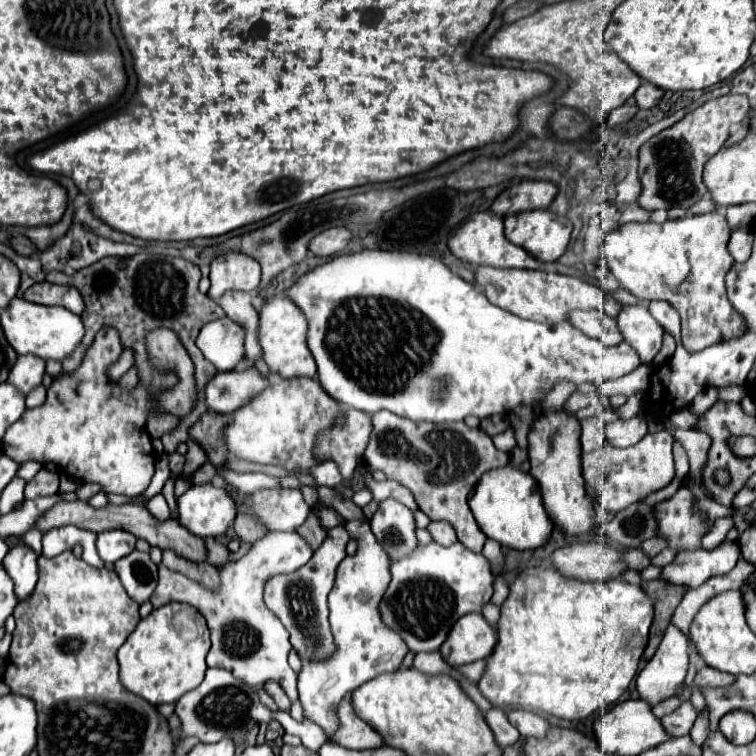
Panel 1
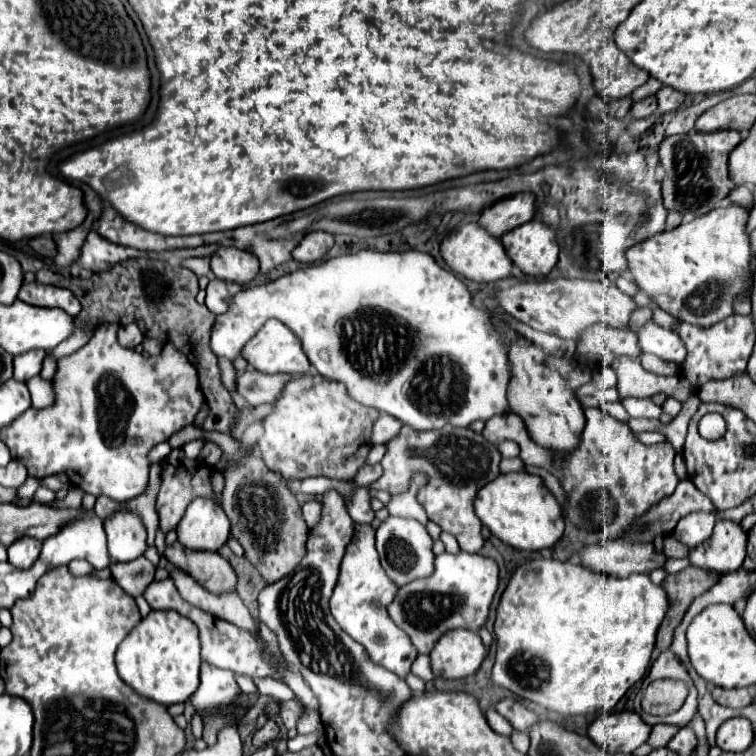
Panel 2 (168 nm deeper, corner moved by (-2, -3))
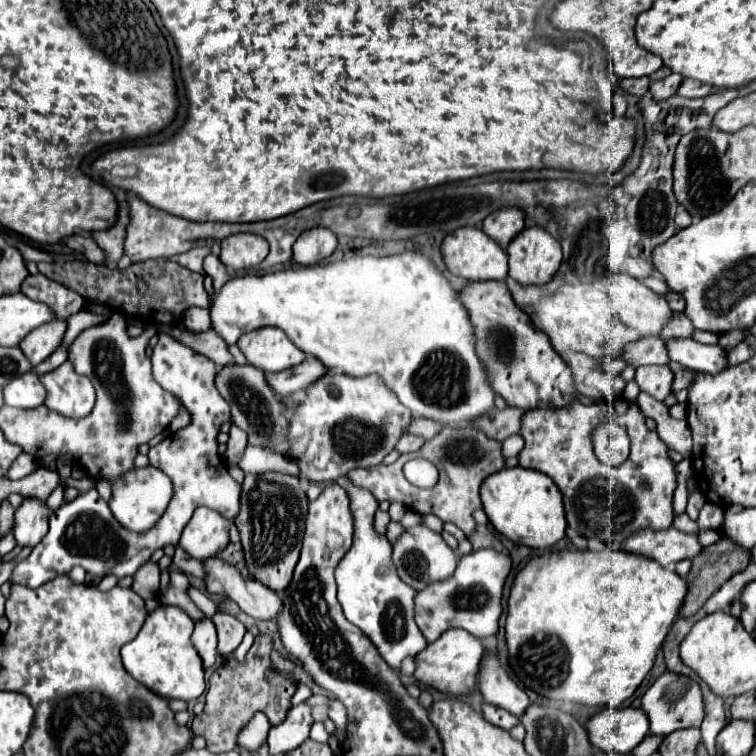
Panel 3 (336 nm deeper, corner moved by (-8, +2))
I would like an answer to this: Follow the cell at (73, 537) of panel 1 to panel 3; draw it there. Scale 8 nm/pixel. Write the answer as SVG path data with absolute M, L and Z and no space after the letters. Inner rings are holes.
M166 333L158 335L158 343L152 351L152 377L162 389L176 395L192 417L188 427L172 433L168 439L156 447L150 447L148 451L150 465L164 471L174 483L174 497L166 513L152 529L134 533L120 527L108 503L98 495L96 489L80 493L74 501L64 503L50 515L50 531L32 549L32 553L14 567L12 583L34 589L56 575L66 575L76 565L96 577L116 573L116 577L122 579L134 575L140 569L140 563L146 563L156 549L176 545L196 507L210 507L234 521L234 517L240 513L240 483L230 477L224 461L218 455L216 437L220 433L220 425L230 421L230 407L214 387L216 371L216 365L208 357L184 347Z

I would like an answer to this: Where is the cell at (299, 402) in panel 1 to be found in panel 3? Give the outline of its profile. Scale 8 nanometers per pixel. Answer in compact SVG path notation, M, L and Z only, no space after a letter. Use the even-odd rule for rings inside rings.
M346 373L324 375L306 391L306 399L290 419L292 451L288 459L300 465L300 479L336 481L356 467L374 467L396 447L406 427L414 419L378 375L352 377Z

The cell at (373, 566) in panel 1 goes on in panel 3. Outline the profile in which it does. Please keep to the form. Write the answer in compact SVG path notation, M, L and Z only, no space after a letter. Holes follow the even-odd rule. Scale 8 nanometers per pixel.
M340 477L336 483L344 485L352 499L352 513L356 519L356 533L350 551L340 559L334 569L336 585L338 585L338 601L344 609L344 615L350 623L360 627L368 639L376 645L382 659L398 669L400 661L408 655L418 655L428 643L414 621L414 597L416 589L406 585L392 563L392 545L386 537L376 535L372 527L374 513L378 509L378 501L364 489L354 487L346 477Z

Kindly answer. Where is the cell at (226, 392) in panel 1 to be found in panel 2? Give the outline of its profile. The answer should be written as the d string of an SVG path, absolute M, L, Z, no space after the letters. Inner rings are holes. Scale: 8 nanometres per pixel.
M246 370L242 374L238 374L236 378L236 392L252 406L260 406L260 404L272 404L278 396L278 392L284 388L286 380L290 380L290 376L286 374L262 374L258 370Z

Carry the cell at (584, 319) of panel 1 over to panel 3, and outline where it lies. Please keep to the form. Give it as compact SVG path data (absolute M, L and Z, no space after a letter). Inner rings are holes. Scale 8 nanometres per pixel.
M648 337L648 339L640 339L636 343L630 343L628 349L624 351L622 359L632 367L640 367L640 365L648 365L648 363L654 363L654 365L670 363L666 343L660 337Z

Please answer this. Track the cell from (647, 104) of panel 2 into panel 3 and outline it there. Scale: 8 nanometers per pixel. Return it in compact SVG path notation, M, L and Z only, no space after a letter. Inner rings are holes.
M674 73L674 79L666 77L666 79L660 79L660 81L652 83L650 85L650 93L652 93L654 99L668 99L678 91L682 81L684 81L684 77L680 73Z

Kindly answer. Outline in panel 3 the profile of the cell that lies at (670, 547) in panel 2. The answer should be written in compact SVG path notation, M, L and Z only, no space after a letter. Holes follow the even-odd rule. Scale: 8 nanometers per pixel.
M680 513L674 517L674 527L680 529L680 531L686 531L686 533L694 533L698 531L698 525L686 515L686 513Z

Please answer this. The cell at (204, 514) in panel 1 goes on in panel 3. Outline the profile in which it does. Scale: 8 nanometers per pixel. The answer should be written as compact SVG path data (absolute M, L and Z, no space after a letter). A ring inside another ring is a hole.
M198 507L190 519L190 523L184 527L180 537L180 547L194 559L210 559L222 553L228 543L228 529L230 521L224 519L218 511L212 511L208 507Z

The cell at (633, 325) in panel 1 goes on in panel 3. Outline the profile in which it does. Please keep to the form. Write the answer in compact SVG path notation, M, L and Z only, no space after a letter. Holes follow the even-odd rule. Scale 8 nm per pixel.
M670 339L666 341L670 359L686 365L692 371L718 375L728 369L728 351L720 345L702 345L694 339Z

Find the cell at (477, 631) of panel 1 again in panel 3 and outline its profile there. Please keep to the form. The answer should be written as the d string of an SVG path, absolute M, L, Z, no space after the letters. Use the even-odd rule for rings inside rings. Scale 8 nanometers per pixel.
M448 629L444 635L440 635L434 643L428 643L428 647L416 655L414 679L442 693L452 693L456 697L470 695L476 691L476 675L478 675L478 663L482 659L482 653L484 647L476 637L460 629Z

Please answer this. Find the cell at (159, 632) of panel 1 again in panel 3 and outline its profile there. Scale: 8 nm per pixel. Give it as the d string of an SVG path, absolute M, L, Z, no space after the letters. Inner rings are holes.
M172 605L156 607L152 613L148 613L136 639L132 639L120 649L124 669L138 683L142 683L160 697L182 701L198 699L206 689L206 679L202 659L190 641L192 627L194 627L192 619L180 607Z

